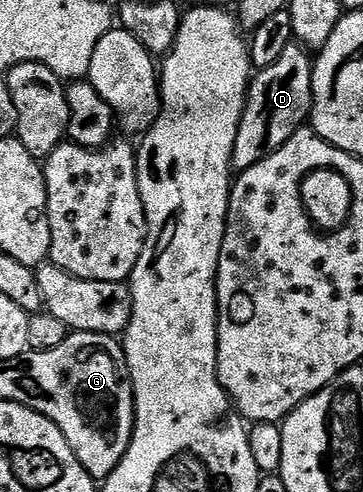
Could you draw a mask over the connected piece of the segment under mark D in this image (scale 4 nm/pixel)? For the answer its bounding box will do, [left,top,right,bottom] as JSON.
[233,45,314,173]

